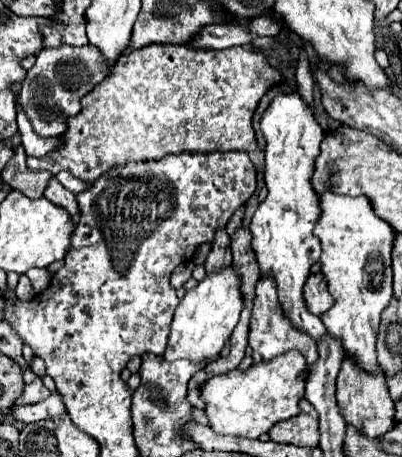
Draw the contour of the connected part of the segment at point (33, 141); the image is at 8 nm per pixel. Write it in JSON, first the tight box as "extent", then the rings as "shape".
{"extent":[18,107,58,155],"shape":[[[18,107],[18,131],[22,133],[22,147],[26,151],[26,155],[46,155],[50,153],[52,149],[58,147],[58,139],[56,137],[50,137],[50,139],[42,139],[38,137],[34,131],[32,131],[32,125],[30,121],[26,119],[26,115],[22,113],[22,109]]]}

